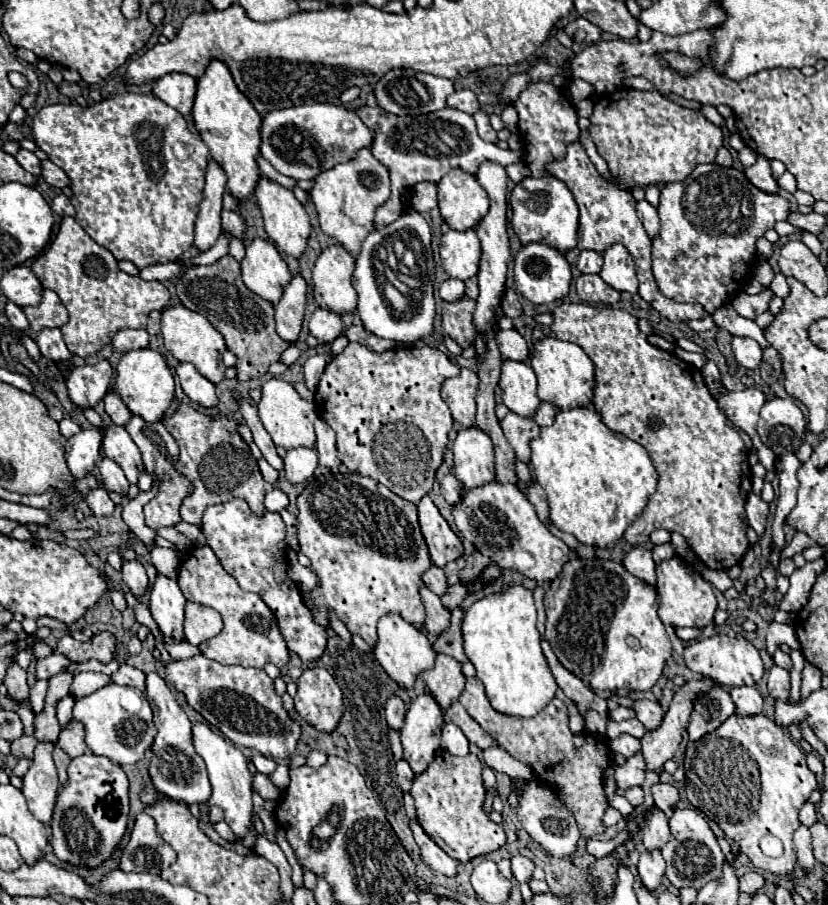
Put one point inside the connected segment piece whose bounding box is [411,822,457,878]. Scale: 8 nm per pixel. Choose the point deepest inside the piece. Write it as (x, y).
(431, 854)

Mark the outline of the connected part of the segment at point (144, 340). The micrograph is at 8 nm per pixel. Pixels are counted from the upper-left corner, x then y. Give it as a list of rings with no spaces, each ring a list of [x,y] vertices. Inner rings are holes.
[[[119,330],[113,336],[113,352],[129,352],[137,348],[149,348],[149,334],[147,330]]]

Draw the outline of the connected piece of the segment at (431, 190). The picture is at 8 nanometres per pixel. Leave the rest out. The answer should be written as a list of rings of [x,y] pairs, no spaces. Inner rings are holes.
[[[415,184],[411,188],[411,200],[413,208],[417,212],[427,212],[431,208],[437,208],[437,186],[435,184]]]

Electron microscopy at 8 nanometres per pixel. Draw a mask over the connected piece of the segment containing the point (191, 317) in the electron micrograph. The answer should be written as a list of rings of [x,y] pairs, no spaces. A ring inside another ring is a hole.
[[[171,306],[167,310],[161,312],[161,330],[163,330],[163,340],[165,340],[165,348],[179,360],[179,362],[191,362],[201,376],[205,376],[207,380],[211,380],[213,384],[219,384],[225,380],[225,364],[221,360],[219,364],[219,356],[223,356],[223,352],[227,350],[223,336],[211,326],[211,322],[185,308],[185,306]]]

